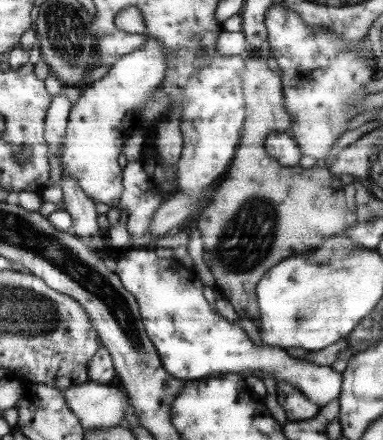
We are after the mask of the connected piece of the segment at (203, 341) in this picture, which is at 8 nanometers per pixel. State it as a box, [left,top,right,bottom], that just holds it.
[115,247,341,407]

